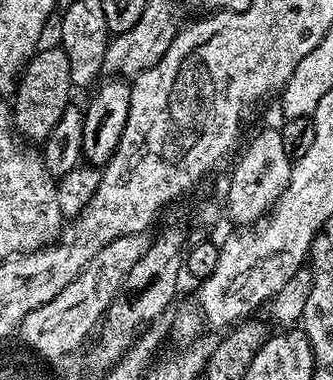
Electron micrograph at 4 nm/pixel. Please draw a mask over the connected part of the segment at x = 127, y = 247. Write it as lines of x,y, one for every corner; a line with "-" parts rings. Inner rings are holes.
146,232
127,234
116,238
111,244
105,245
88,262
79,277
71,281
70,285
57,293
51,301
32,310
20,323
17,337
22,343
33,349
36,356
44,360
62,360
75,350
85,339
85,335
100,324
106,309
120,294
124,286
124,279
132,265
149,248
151,239

